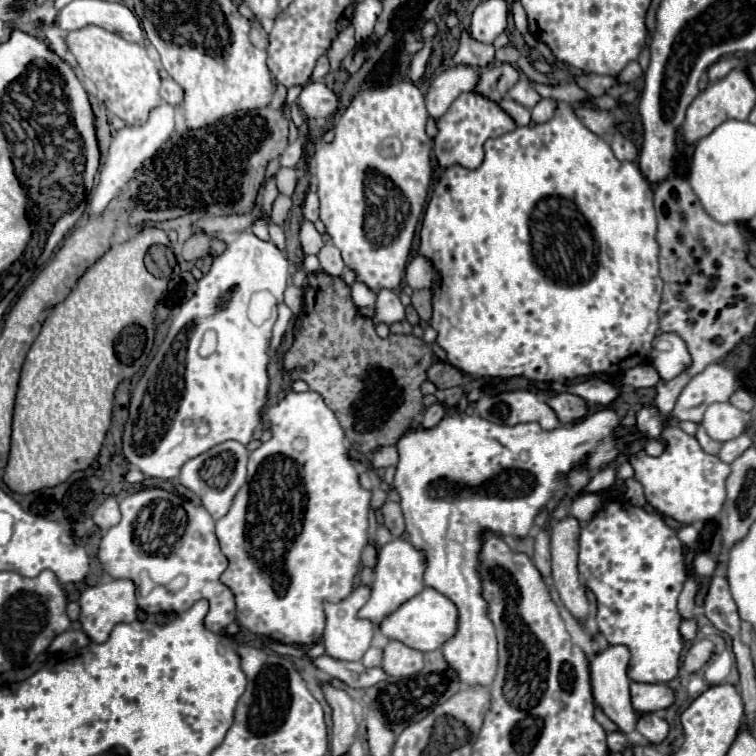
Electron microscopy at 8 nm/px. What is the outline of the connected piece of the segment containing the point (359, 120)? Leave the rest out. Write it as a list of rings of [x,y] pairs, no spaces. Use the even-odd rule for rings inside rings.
[[[399,81],[399,83],[395,83],[391,87],[385,87],[385,89],[367,89],[367,91],[357,93],[357,99],[353,99],[349,103],[349,107],[341,113],[339,121],[335,123],[335,139],[333,139],[333,143],[319,141],[315,145],[313,169],[317,173],[317,185],[319,185],[317,195],[319,195],[319,201],[321,201],[321,221],[325,223],[325,229],[327,229],[327,233],[331,237],[331,243],[341,251],[345,267],[349,267],[355,273],[357,281],[365,283],[373,293],[379,293],[379,289],[383,289],[383,287],[391,289],[391,291],[399,289],[403,273],[405,273],[405,265],[407,265],[409,251],[411,251],[411,241],[413,241],[415,227],[417,227],[419,215],[423,211],[423,205],[427,201],[429,183],[431,183],[431,175],[433,175],[433,171],[431,171],[431,147],[433,147],[433,141],[425,133],[425,123],[427,123],[427,109],[425,109],[423,93],[413,83]]]

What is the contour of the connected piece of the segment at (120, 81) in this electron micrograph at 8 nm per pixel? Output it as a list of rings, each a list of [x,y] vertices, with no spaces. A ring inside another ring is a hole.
[[[89,25],[79,31],[71,31],[67,35],[67,45],[69,51],[75,55],[77,69],[95,83],[97,99],[105,103],[105,107],[127,125],[145,123],[151,107],[163,103],[159,95],[161,77],[155,63],[151,61],[159,58],[158,51],[150,44],[146,33],[143,43],[133,43],[101,27]]]

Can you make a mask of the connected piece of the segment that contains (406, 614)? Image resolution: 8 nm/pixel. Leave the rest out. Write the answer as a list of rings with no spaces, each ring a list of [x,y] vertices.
[[[425,587],[419,595],[403,603],[393,615],[385,617],[379,631],[387,635],[389,639],[399,639],[407,647],[419,649],[423,653],[439,649],[447,639],[451,639],[457,633],[457,607],[451,599],[435,591],[433,587]]]

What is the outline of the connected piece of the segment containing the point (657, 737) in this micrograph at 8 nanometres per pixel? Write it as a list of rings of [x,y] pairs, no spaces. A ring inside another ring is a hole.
[[[643,713],[637,721],[637,731],[649,741],[649,743],[661,743],[667,733],[669,725],[665,719],[661,719],[657,713]]]

